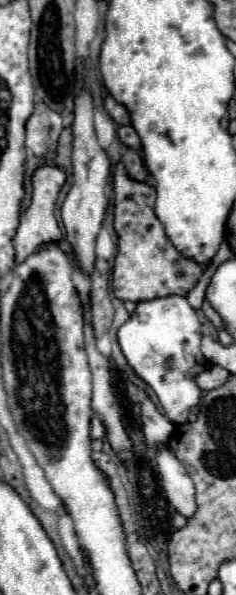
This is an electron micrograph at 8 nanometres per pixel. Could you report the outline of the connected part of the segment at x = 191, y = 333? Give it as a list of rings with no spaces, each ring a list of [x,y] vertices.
[[[166,296],[140,302],[136,312],[118,330],[120,348],[134,372],[156,392],[172,424],[186,424],[190,408],[200,402],[196,376],[208,368],[200,352],[200,320],[184,296]]]

